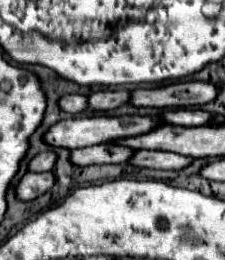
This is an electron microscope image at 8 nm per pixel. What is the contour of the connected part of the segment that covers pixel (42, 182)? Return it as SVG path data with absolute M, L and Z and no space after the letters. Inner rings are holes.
M52 171L46 173L26 173L22 177L22 181L16 187L16 195L24 201L28 199L36 199L40 195L44 195L48 189L52 189L52 185L56 183L56 175Z

